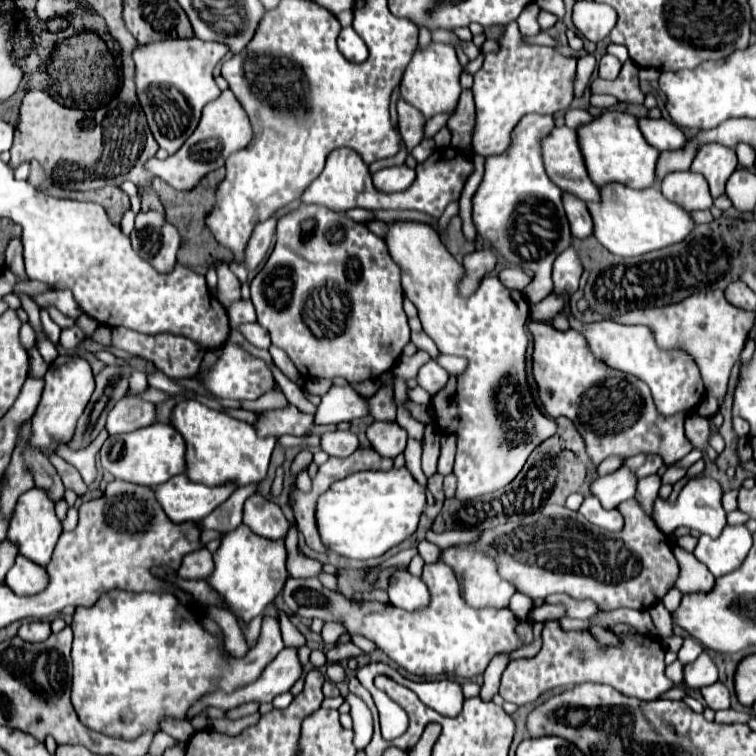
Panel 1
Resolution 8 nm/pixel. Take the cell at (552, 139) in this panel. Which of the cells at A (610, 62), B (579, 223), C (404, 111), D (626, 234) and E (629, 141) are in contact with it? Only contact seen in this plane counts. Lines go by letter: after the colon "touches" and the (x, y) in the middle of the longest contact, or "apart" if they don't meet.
A: apart
B: touches (575, 195)
C: apart
D: touches (594, 200)
E: touches (583, 160)

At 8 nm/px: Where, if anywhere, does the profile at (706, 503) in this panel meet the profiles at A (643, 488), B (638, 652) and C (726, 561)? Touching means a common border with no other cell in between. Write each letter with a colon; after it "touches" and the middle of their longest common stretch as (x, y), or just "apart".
A: touches (652, 505)
B: apart
C: touches (717, 536)

